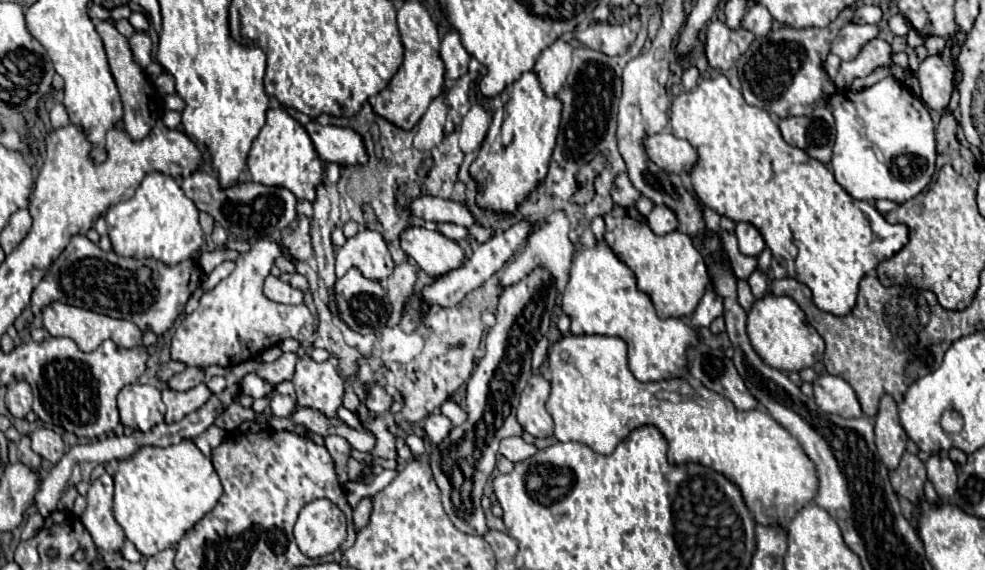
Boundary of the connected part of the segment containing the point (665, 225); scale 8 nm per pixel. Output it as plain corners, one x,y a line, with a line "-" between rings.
654,206
654,210
648,214
648,226
652,228
654,234
668,234
678,228
676,214
668,210
668,206

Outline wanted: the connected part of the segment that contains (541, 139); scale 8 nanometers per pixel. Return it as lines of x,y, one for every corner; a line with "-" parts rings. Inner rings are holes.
526,72
506,88
506,102
492,115
488,136
478,158
470,166
470,176
476,180
476,204
494,214
514,214
516,206
528,198
548,174
548,162
556,144
562,104
558,98
548,98
534,72

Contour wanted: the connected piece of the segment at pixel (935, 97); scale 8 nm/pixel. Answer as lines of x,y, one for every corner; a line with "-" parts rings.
928,56
916,72
922,88
922,102
944,112
954,90
954,72
950,66
940,56

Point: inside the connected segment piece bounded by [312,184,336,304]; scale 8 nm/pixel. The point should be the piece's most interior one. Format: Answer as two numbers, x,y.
321,242

